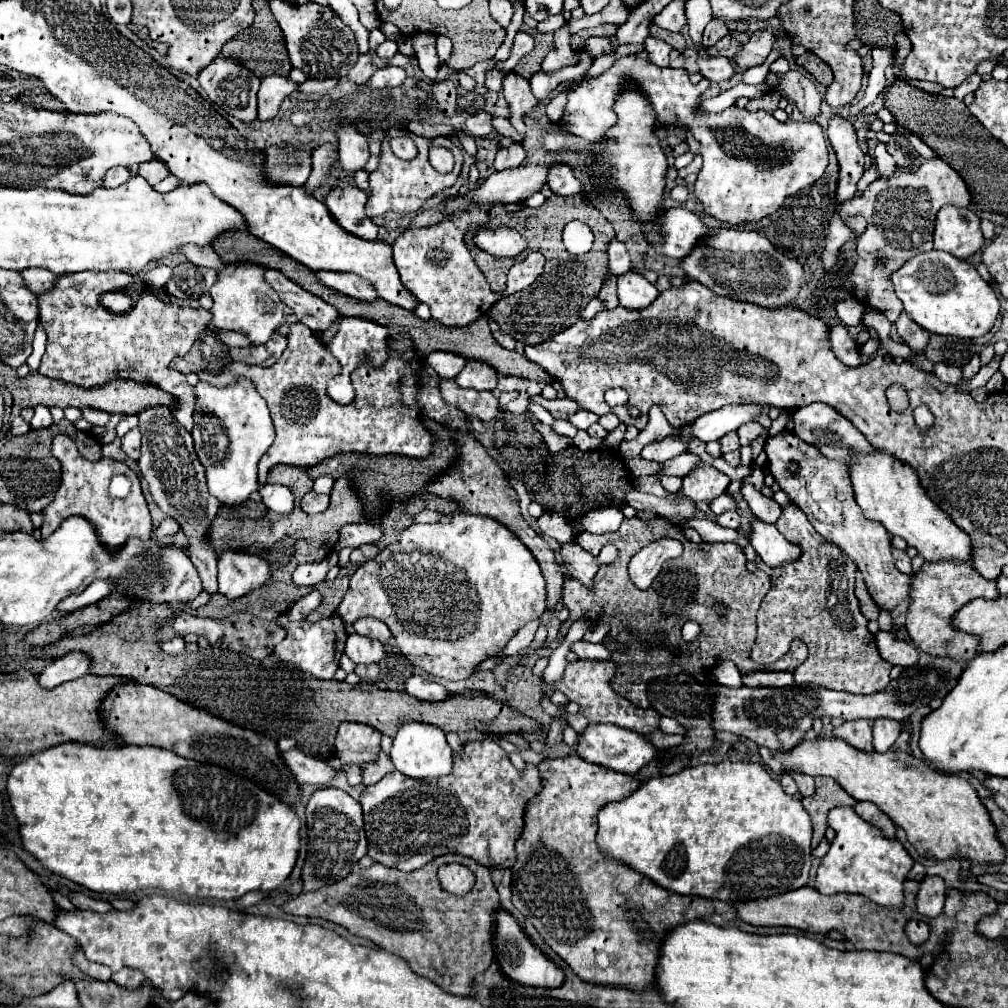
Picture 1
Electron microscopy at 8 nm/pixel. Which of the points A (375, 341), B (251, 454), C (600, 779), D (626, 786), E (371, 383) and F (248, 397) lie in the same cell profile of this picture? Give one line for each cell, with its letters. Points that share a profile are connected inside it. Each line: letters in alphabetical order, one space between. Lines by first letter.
A
B F
C D
E

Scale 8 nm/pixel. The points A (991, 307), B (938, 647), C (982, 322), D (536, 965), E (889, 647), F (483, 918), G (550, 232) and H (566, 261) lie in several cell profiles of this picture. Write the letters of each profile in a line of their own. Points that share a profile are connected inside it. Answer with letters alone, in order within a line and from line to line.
A C
B
D
E
F
G H

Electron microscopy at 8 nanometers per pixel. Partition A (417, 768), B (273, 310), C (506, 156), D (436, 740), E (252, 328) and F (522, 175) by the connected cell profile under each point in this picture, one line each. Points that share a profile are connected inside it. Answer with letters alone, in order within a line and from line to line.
A D
B E
C
F

